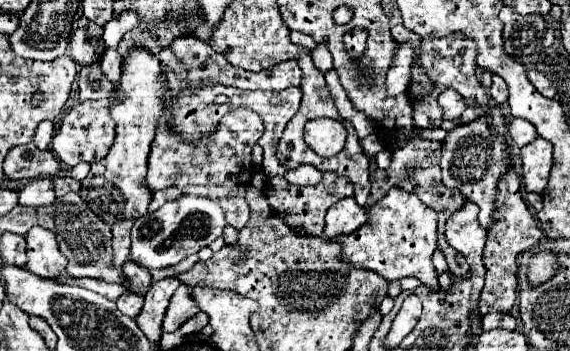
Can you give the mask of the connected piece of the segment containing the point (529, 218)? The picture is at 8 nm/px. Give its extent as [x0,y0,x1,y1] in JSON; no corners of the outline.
[479,160,543,312]

